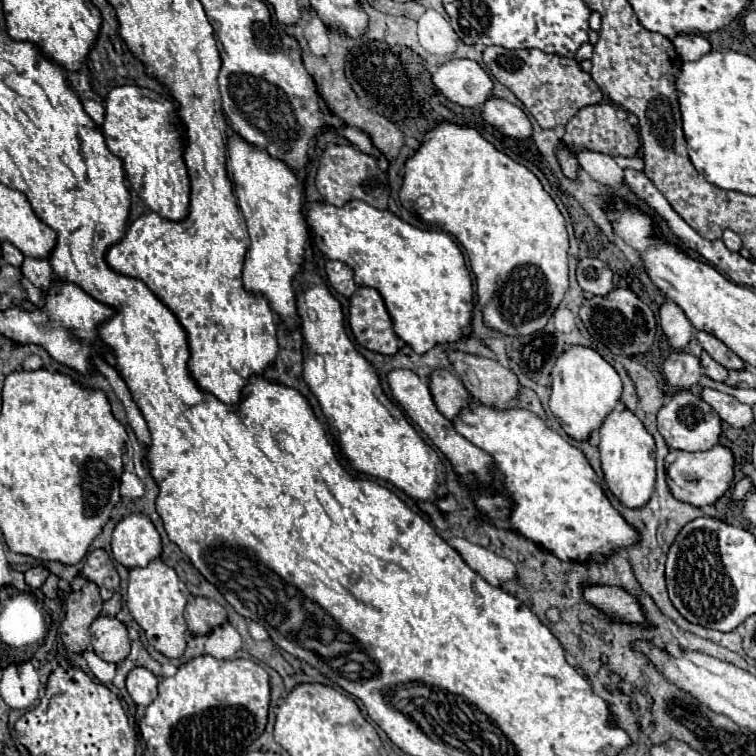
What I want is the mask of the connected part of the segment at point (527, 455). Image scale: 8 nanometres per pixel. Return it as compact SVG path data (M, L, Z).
M471 400L453 420L453 426L493 456L495 468L503 476L497 486L511 492L515 500L509 522L521 536L543 546L559 560L607 560L613 548L637 544L637 528L625 524L625 518L601 492L597 474L585 454L547 428L537 414L525 408L495 410Z

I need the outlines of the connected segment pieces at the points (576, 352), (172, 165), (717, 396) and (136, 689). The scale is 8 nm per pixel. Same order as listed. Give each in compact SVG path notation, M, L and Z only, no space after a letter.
M569 346L557 358L551 376L553 384L549 408L561 422L563 430L575 440L589 438L591 432L603 424L605 416L615 408L615 404L621 398L623 386L617 370L589 346Z
M117 86L105 98L105 122L101 130L109 150L123 160L131 188L139 194L139 198L161 218L183 220L189 208L189 178L187 178L187 168L183 162L183 142L179 132L175 130L173 120L175 120L175 106L165 96L149 88Z
M703 388L701 398L719 414L719 418L723 422L727 422L729 426L733 426L737 430L743 430L753 422L751 406L741 404L739 400L735 400L729 394L723 394L723 392L711 390L711 388Z
M133 668L127 676L127 692L131 694L135 704L149 706L157 698L159 678L147 668Z

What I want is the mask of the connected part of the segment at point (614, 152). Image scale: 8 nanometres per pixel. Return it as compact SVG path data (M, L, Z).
M593 104L581 108L565 126L565 134L559 142L557 148L557 160L561 164L561 170L567 178L575 180L579 172L579 160L577 154L581 150L591 150L591 152L601 152L609 156L635 156L637 150L641 148L641 140L637 130L627 122L627 112L621 108L615 108L611 104Z

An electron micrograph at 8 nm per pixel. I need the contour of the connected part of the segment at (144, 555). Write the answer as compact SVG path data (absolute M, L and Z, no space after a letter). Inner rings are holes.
M135 512L115 526L111 550L125 568L147 566L161 554L161 538L149 516Z

